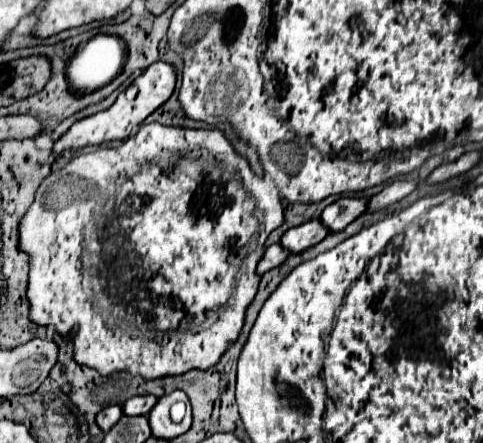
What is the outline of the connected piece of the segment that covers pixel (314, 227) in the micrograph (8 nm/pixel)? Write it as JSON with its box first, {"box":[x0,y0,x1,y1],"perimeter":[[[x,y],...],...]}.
{"box":[280,219,328,253],"perimeter":[[[312,219],[312,221],[298,225],[298,227],[288,229],[282,235],[280,245],[284,245],[284,249],[290,253],[300,253],[300,251],[320,243],[326,235],[328,235],[328,229],[324,229],[324,225],[318,219]]]}

